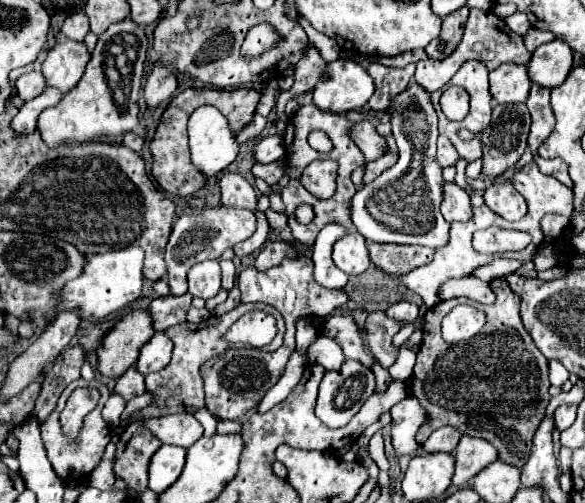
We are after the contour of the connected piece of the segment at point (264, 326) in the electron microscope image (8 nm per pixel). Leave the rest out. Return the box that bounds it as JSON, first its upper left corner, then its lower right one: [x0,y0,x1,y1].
[223,311,277,347]

